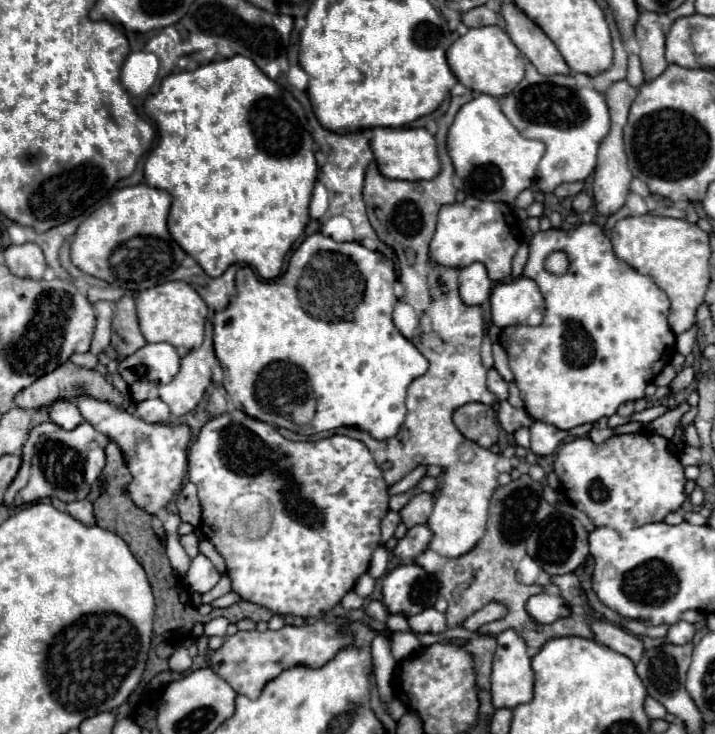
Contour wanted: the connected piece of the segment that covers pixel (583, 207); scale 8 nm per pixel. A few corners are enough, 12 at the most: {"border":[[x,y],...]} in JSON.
{"border":[[586,192],[574,196],[572,208],[574,212],[590,210],[594,206],[592,196]]}

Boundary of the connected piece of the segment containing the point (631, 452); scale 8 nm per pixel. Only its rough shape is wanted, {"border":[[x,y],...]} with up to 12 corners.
{"border":[[642,430],[558,448],[596,528],[664,522],[686,500],[672,440]]}

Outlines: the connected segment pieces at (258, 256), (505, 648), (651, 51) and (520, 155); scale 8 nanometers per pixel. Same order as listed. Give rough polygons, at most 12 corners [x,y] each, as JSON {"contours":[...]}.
{"contours":[[[250,58],[168,74],[148,186],[208,276],[278,278],[318,178]],[[506,630],[492,662],[492,704],[532,700],[524,640]],[[640,12],[644,82],[652,82],[668,66],[664,32],[658,14]],[[498,98],[458,110],[446,150],[466,196],[512,206],[546,146]]]}

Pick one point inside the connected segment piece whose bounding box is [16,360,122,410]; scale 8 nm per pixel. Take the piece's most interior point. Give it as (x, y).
(67, 380)

